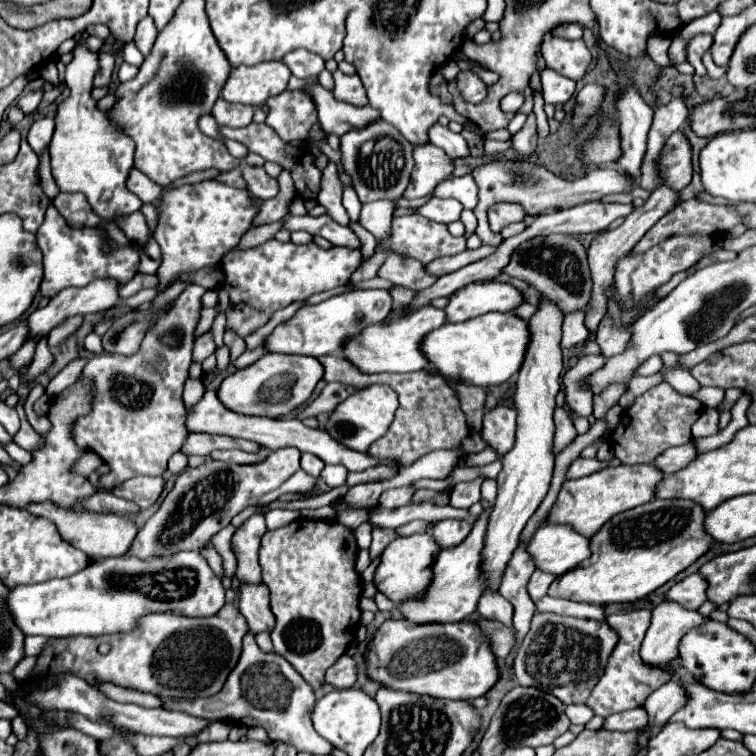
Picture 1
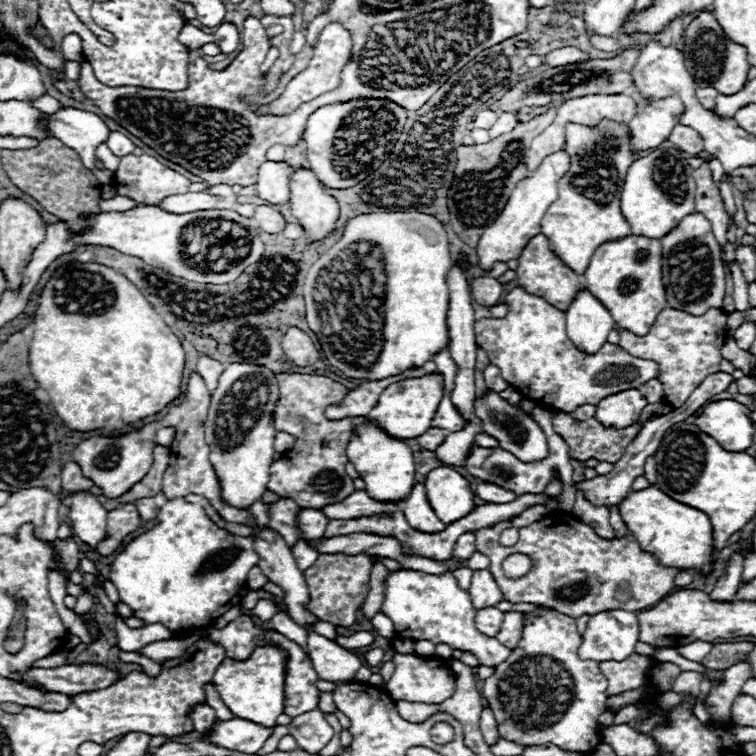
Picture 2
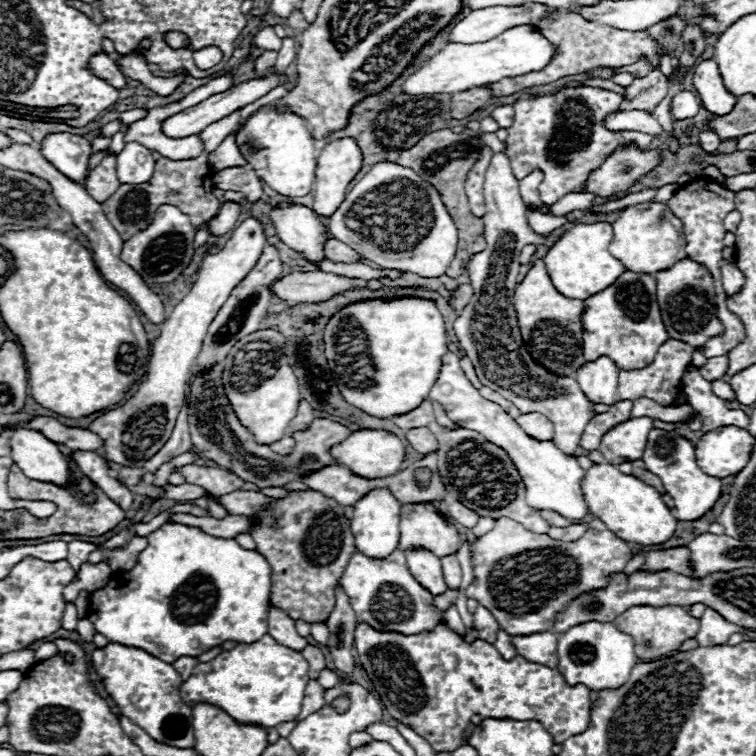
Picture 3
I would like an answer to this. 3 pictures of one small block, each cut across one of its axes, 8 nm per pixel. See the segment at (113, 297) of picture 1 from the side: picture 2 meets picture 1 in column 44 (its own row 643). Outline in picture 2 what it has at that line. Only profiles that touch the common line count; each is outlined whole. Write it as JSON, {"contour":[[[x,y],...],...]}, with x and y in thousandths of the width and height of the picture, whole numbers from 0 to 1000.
{"contour":[[[407,836],[405,862],[421,897],[434,902],[466,902],[466,894],[479,884],[479,873],[474,868],[418,836]]]}

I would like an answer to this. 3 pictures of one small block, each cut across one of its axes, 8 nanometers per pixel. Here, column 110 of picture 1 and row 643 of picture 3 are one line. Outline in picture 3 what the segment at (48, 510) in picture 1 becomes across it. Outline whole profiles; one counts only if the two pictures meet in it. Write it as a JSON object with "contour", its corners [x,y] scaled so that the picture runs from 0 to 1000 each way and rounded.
{"contour":[[[712,836],[712,839],[701,839],[701,841],[677,844],[688,868],[693,868],[698,876],[709,876],[709,878],[717,878],[725,884],[738,881],[735,847],[738,847],[738,841],[730,836]]]}

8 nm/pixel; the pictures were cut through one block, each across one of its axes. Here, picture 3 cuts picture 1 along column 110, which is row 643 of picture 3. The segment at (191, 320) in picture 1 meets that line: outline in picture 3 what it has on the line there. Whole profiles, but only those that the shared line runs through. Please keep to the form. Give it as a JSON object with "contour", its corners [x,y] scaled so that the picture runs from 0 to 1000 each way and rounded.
{"contour":[[[479,823],[471,828],[468,857],[513,944],[563,976],[577,995],[603,992],[627,944],[712,952],[730,971],[733,984],[772,968],[780,958],[783,929],[775,907],[751,907],[738,886],[704,878],[690,868],[672,876],[651,852],[640,847],[616,849],[590,825],[534,841],[503,836]]]}

